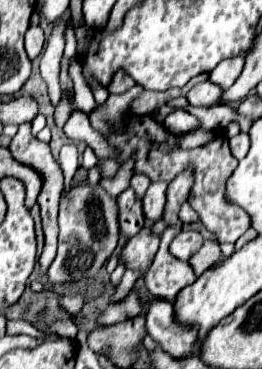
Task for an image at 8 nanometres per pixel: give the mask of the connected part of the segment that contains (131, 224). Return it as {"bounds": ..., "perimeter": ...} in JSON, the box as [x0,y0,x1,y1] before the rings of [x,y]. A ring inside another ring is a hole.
{"bounds":[118,187,142,239],"perimeter":[[[128,187],[124,193],[118,195],[118,223],[120,223],[120,235],[130,239],[134,237],[142,227],[142,201],[136,199],[134,191]]]}

